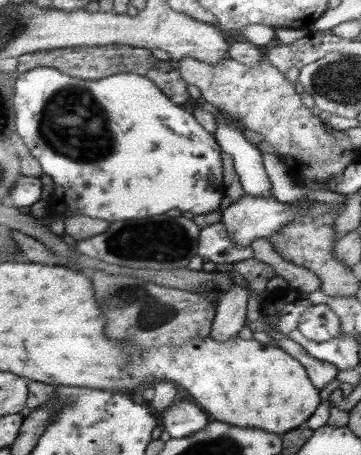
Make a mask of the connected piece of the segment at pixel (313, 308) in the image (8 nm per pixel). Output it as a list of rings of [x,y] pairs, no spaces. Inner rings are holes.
[[[309,305],[299,316],[297,329],[307,339],[323,343],[340,334],[340,320],[329,305]]]

